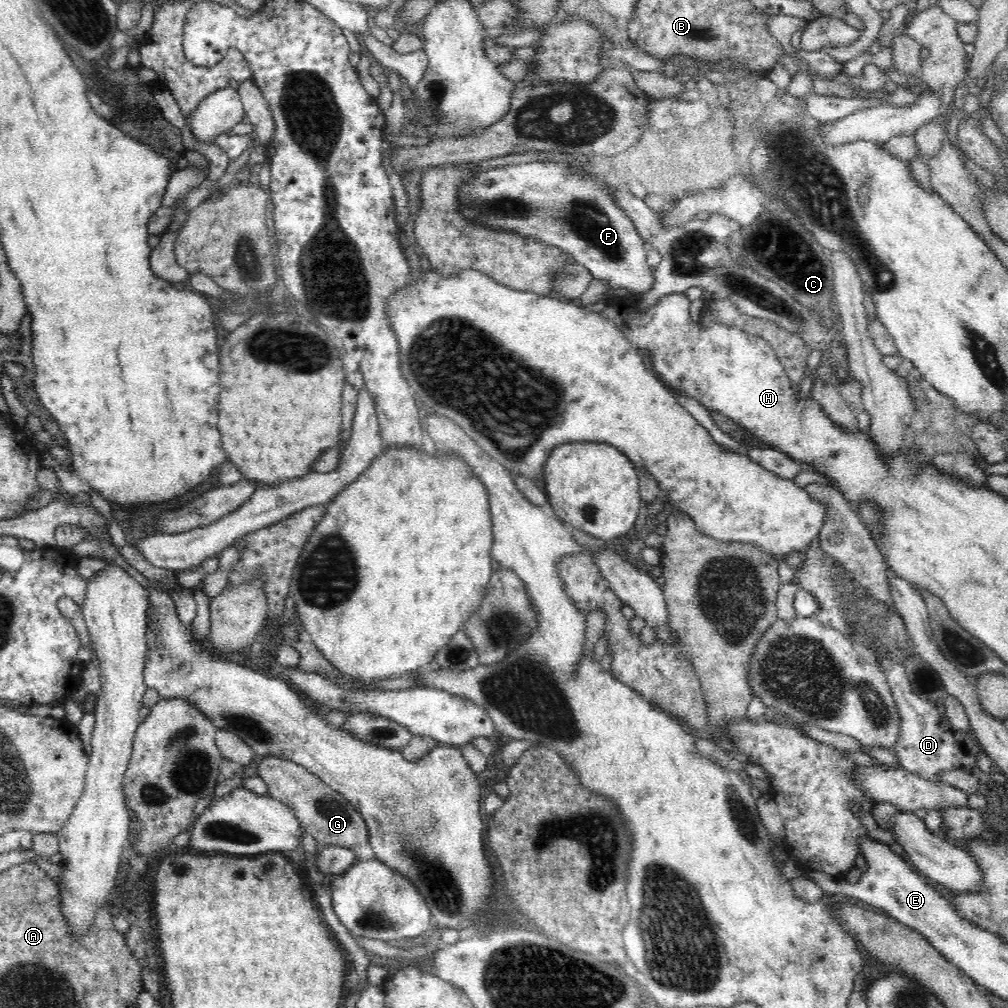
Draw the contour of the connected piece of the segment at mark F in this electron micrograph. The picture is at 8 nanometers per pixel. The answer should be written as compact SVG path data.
M537 161L537 162L530 162L530 163L522 163L518 165L508 165L508 166L502 166L502 167L500 166L500 167L492 168L492 169L486 170L485 172L480 172L478 176L474 176L473 178L468 178L468 180L466 180L466 184L458 188L458 199L460 199L460 206L458 207L462 208L462 212L464 212L464 216L468 216L468 218L464 218L464 219L470 219L470 221L474 221L474 223L482 223L482 225L488 225L488 227L492 227L492 229L500 229L504 231L514 231L518 233L518 235L522 235L524 237L530 237L532 239L536 239L536 241L542 241L542 243L556 246L562 249L562 251L572 255L575 258L575 262L577 262L578 264L581 264L582 266L584 266L584 268L587 268L592 273L593 278L597 278L600 280L606 280L609 283L610 288L626 288L627 290L634 292L635 295L642 294L643 292L650 290L653 287L653 284L655 283L655 273L652 272L652 269L650 269L650 266L648 265L648 263L646 263L647 249L646 249L645 241L639 235L639 232L636 230L636 227L634 226L633 220L627 215L627 212L624 212L623 209L620 208L619 205L615 203L615 196L613 196L613 190L611 190L612 180L610 179L610 177L606 177L606 179L604 179L599 174L594 173L593 168L595 164L596 163L594 162L592 163L592 161L588 163L587 165L582 165L580 163L577 163L576 161L572 163L569 163L567 161L558 161L558 162L539 162Z

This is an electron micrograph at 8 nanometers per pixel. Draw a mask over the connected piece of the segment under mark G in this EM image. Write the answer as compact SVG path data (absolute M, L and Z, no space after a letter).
M267 756L255 763L257 774L267 784L267 792L286 804L298 817L304 832L311 834L318 847L334 846L354 849L369 842L369 831L363 816L339 792L301 764L280 757Z

